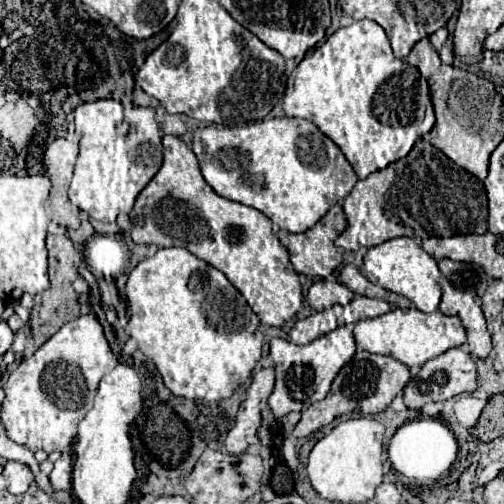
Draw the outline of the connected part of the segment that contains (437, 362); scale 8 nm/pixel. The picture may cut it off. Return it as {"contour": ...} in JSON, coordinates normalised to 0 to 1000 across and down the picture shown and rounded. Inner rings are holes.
{"contour":[[[895,690],[875,706],[843,718],[831,742],[812,754],[812,762],[804,766],[804,806],[812,813],[835,813],[847,798],[891,794],[907,782],[931,782],[942,774],[946,774],[946,734],[938,706],[923,690]]]}

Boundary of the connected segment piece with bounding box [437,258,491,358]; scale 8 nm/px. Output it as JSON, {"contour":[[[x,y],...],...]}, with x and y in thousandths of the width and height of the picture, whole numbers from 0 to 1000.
{"contour":[[[891,512],[871,516],[871,536],[875,536],[875,575],[879,575],[879,591],[871,603],[871,615],[879,623],[903,623],[915,631],[923,655],[927,655],[927,683],[931,683],[931,698],[942,710],[966,710],[974,698],[974,663],[966,659],[966,643],[954,619],[954,587],[966,575],[966,544],[958,540],[954,528],[946,524],[927,524],[927,520],[899,520]]]}

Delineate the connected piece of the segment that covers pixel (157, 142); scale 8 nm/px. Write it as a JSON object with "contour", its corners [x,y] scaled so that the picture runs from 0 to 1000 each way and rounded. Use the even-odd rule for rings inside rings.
{"contour":[[[192,198],[149,214],[149,262],[157,266],[157,310],[149,345],[137,373],[137,397],[181,433],[196,440],[228,440],[236,421],[256,421],[276,381],[300,361],[323,325],[319,258],[308,238],[304,214],[264,214],[256,222],[258,244],[246,240],[244,208],[232,198]]]}

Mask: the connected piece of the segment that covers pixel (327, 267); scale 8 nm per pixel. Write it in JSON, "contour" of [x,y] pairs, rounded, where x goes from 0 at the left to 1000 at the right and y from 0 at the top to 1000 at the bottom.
{"contour":[[[665,405],[617,456],[601,460],[601,464],[577,464],[565,456],[554,456],[550,468],[558,476],[558,484],[573,496],[577,504],[577,524],[585,528],[585,536],[593,544],[605,548],[633,548],[633,552],[653,552],[661,544],[661,536],[681,520],[677,504],[669,500],[661,476],[688,452],[688,437],[685,437],[685,421],[677,413],[677,405]]]}

